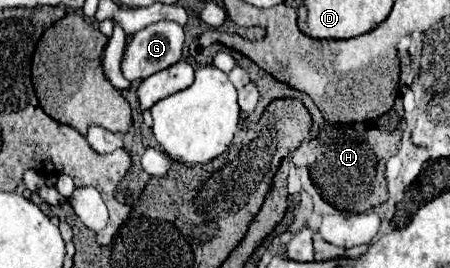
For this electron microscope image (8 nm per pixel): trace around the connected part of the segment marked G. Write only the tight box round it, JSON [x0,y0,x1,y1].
[122,21,184,81]

